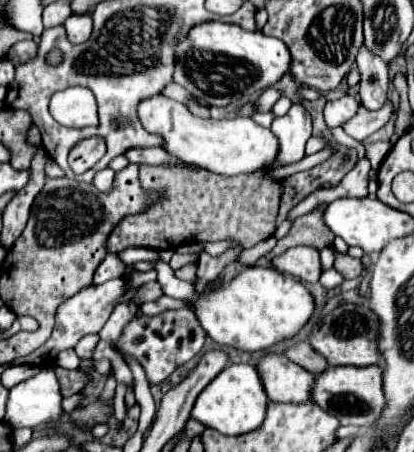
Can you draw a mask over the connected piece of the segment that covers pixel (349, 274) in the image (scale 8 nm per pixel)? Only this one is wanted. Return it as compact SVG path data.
M336 253L334 267L336 267L336 271L342 273L344 279L360 277L362 271L364 271L364 265L362 265L360 259L352 259L352 257L348 257L348 255L340 255L340 253Z

